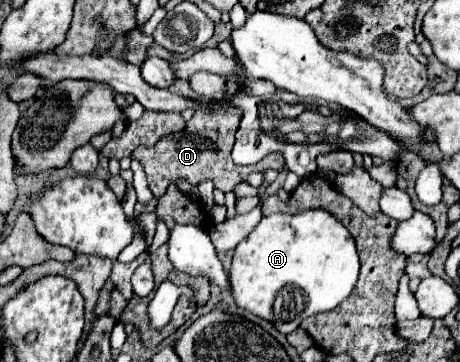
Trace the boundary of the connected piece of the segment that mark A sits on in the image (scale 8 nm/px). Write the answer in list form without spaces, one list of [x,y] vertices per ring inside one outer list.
[[[306,210],[304,214],[296,216],[270,214],[264,216],[236,246],[230,266],[230,294],[240,308],[272,322],[278,332],[290,334],[304,318],[318,312],[328,312],[346,300],[354,290],[358,274],[360,260],[356,254],[356,244],[352,242],[348,230],[344,230],[344,226],[340,226],[340,222],[336,222],[330,214],[324,214],[324,210]]]

